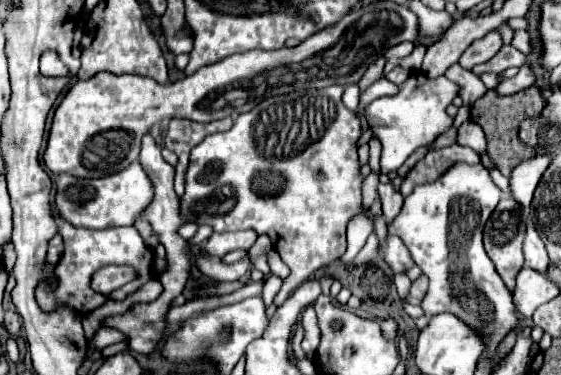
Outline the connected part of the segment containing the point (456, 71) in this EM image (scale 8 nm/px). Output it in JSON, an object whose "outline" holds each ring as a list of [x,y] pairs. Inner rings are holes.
{"outline":[[[453,64],[453,66],[445,72],[445,76],[461,86],[461,94],[459,94],[459,96],[463,98],[463,104],[465,104],[465,106],[471,106],[471,104],[473,104],[477,98],[481,98],[481,96],[485,94],[485,90],[487,90],[485,84],[483,84],[471,70],[461,68],[459,64]]]}

